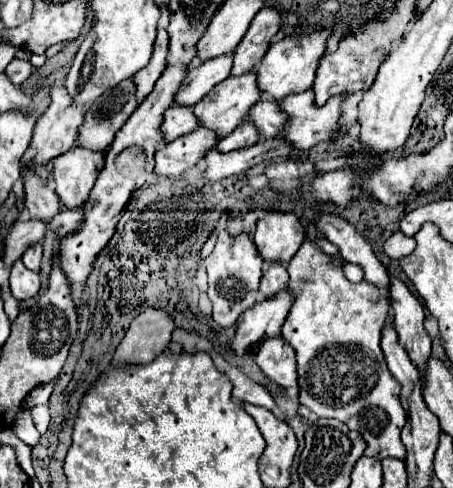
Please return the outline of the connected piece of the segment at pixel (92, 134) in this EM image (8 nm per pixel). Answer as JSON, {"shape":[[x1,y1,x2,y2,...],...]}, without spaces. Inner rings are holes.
{"shape":[[130,79,118,83,118,87,102,93,96,103,86,111,86,123,82,125,82,131,80,131,80,139,78,139,78,145,82,147,90,147,92,151,98,151,98,149,106,149,112,141,114,141,114,135,124,127,124,123,128,121,128,117,136,111,138,107,138,99,136,99,136,85]]}

